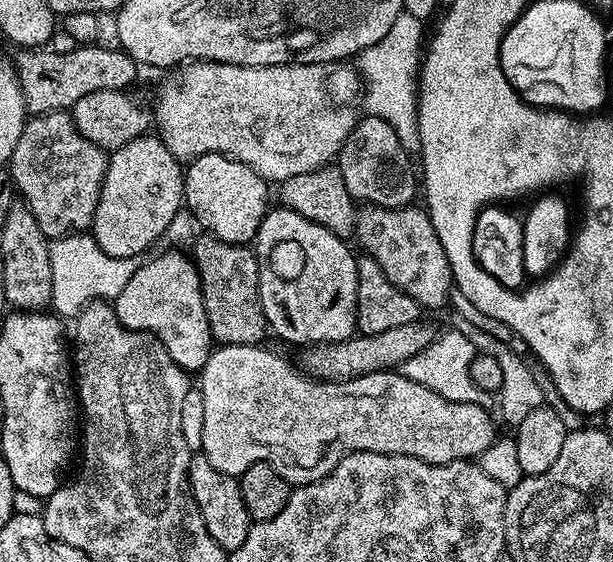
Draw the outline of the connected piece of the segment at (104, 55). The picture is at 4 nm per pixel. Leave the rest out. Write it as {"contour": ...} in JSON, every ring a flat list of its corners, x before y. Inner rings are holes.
{"contour":[[96,43,77,46,68,52,20,50,17,53,16,77,20,79,25,109,32,114,70,110,78,98,94,94,94,90,131,89,138,71,136,60,123,48,102,49]]}

